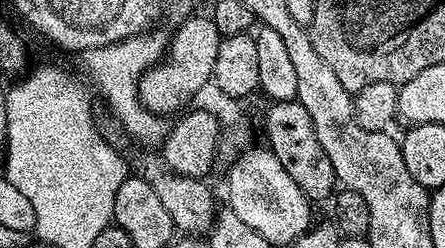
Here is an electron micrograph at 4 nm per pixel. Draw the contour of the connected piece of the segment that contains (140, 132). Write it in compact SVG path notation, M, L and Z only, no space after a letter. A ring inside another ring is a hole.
M147 31L137 37L129 37L112 45L99 49L87 49L81 54L82 65L90 72L90 77L98 81L98 89L104 100L110 104L110 109L122 120L122 125L138 141L161 142L166 136L167 122L156 113L150 113L138 98L138 84L141 77L162 60L167 53L167 34Z

